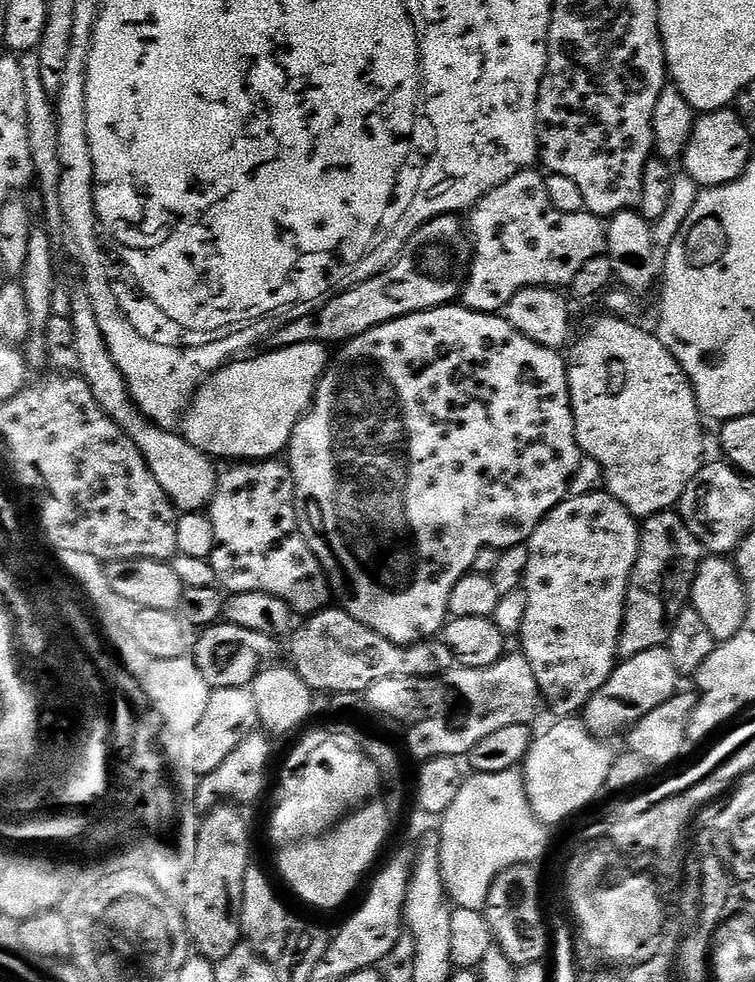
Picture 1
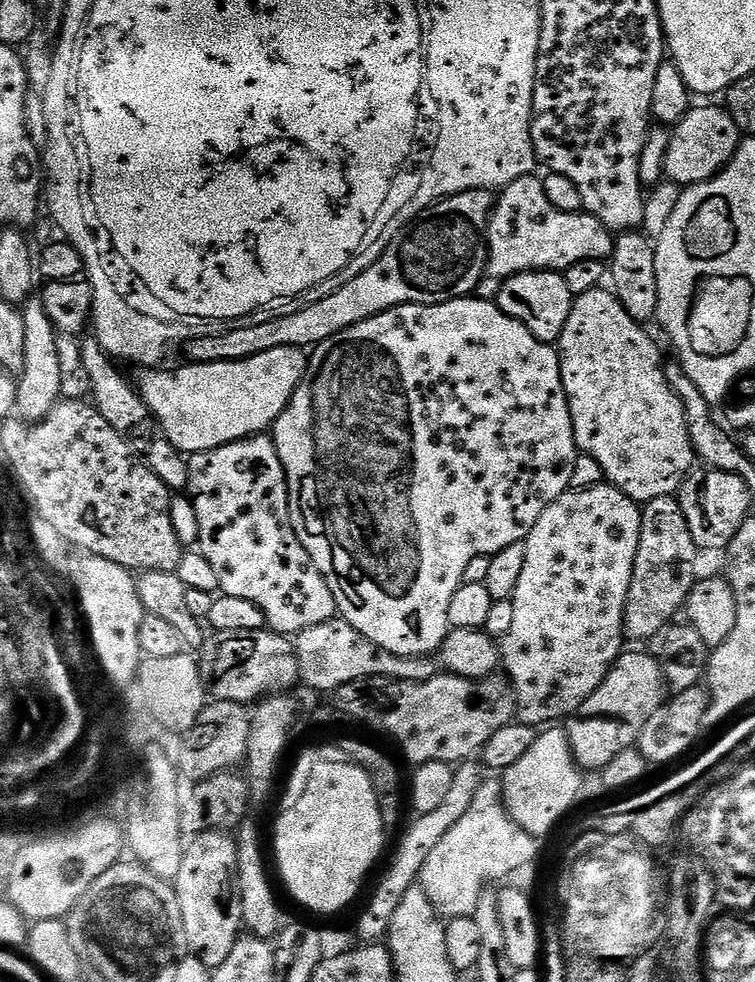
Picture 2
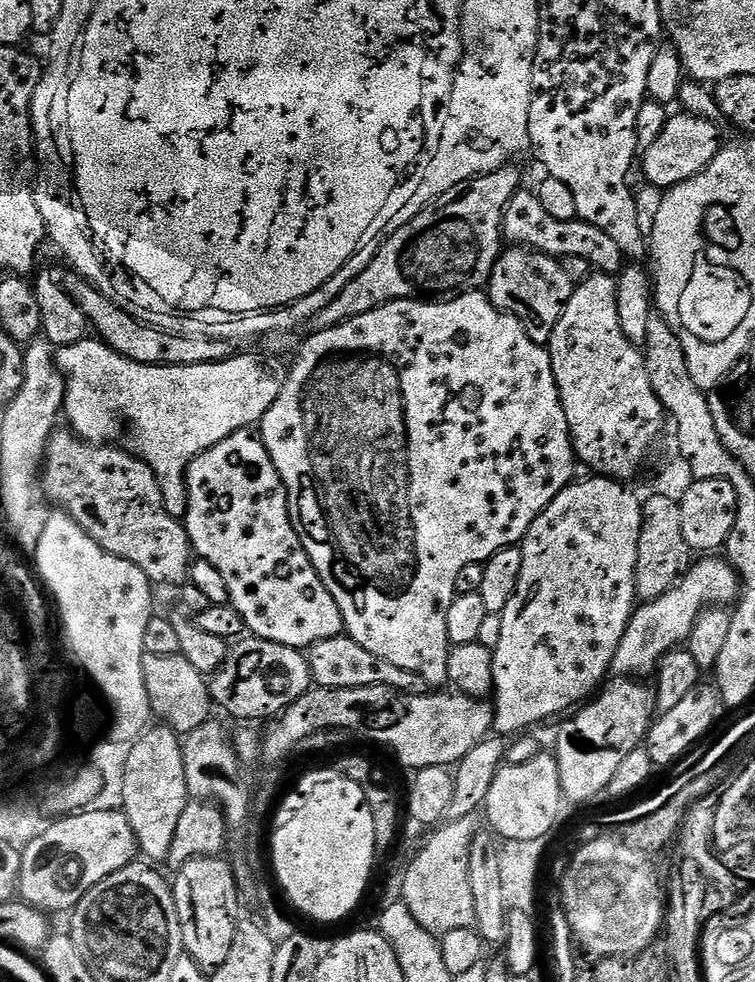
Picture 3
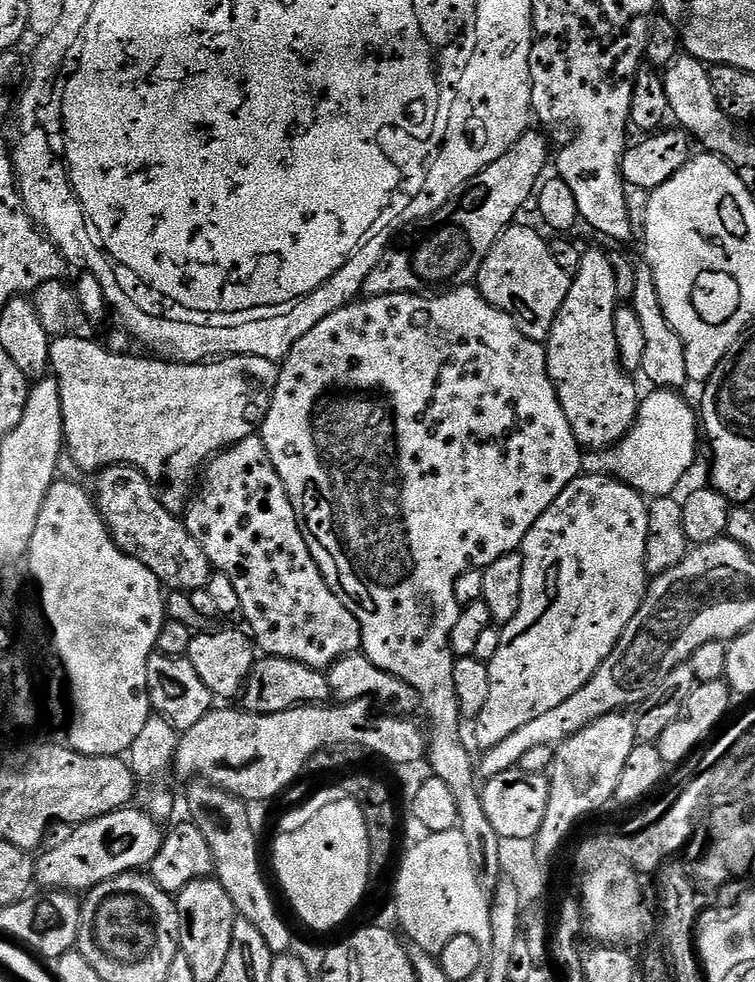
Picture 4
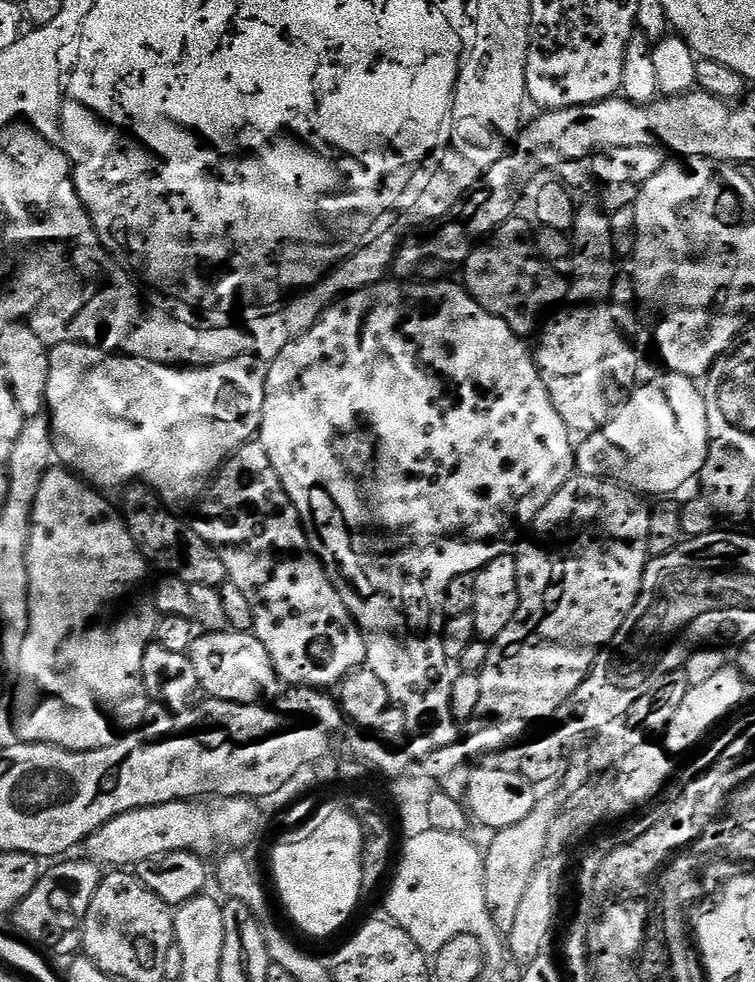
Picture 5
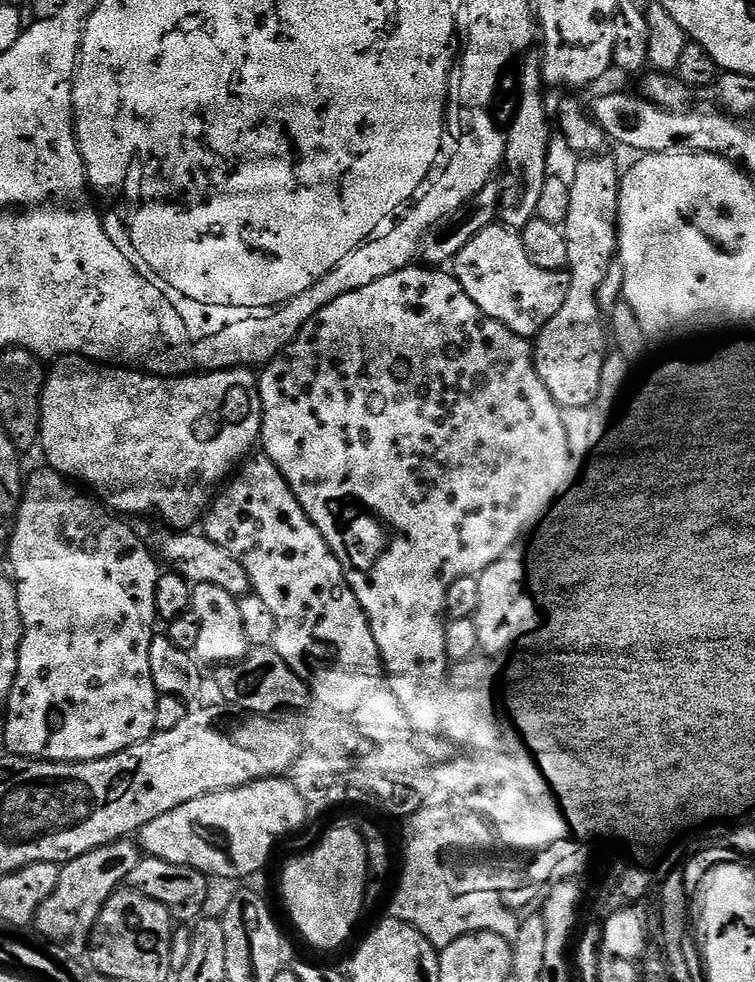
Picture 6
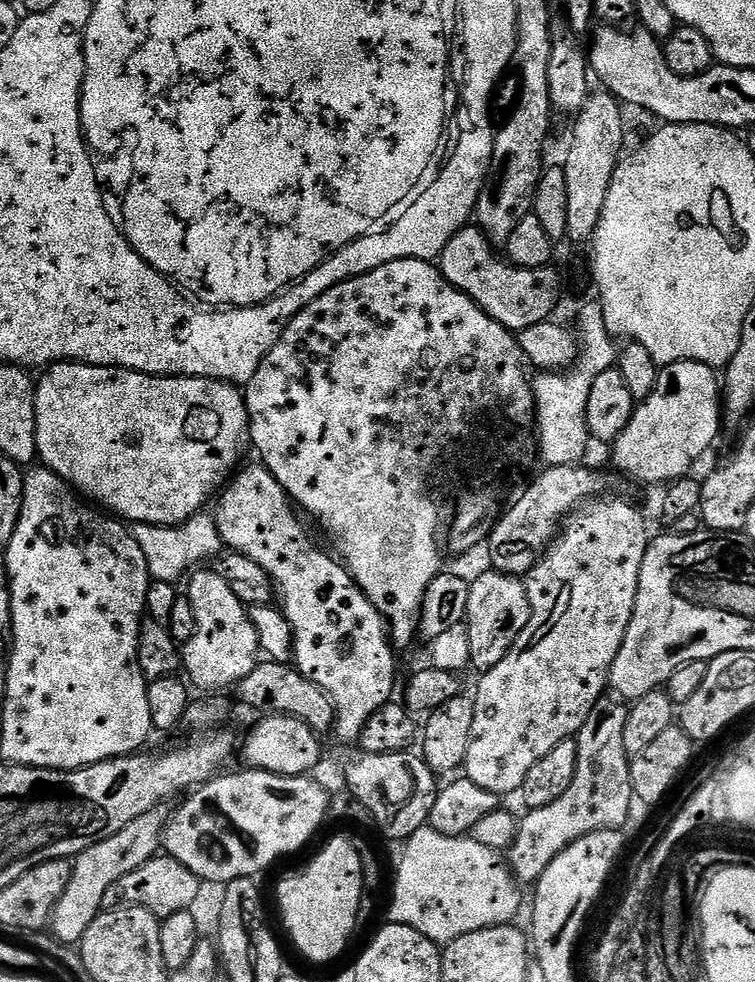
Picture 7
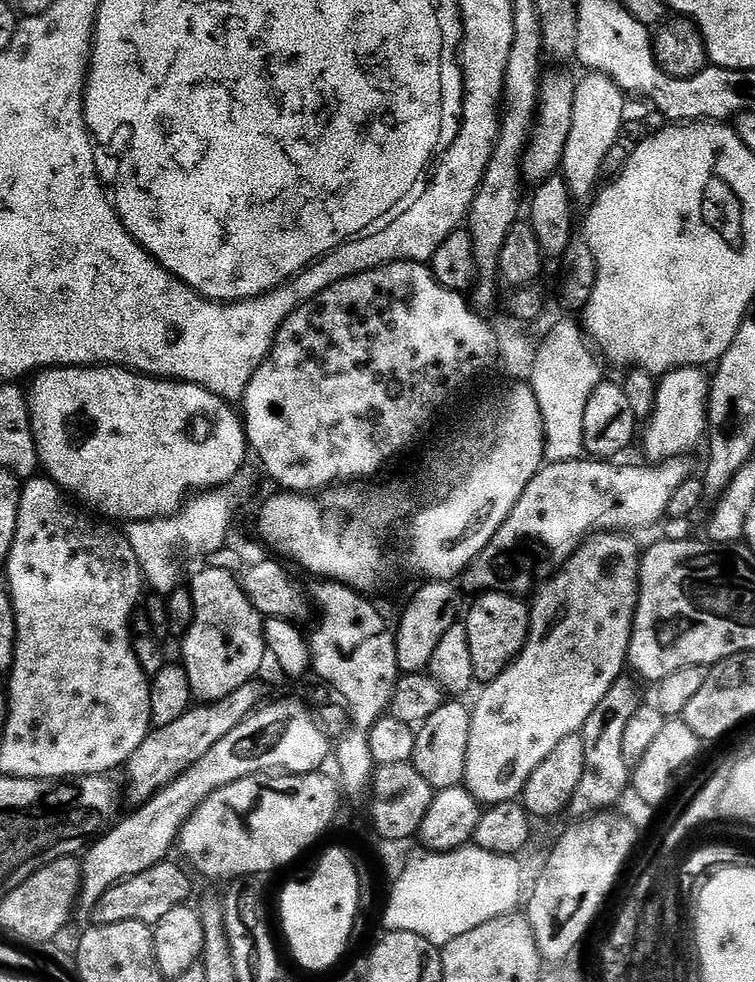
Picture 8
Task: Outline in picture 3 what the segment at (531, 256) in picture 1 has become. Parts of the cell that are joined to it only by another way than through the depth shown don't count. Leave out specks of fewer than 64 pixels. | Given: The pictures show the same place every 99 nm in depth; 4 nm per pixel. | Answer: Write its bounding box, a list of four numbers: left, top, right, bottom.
[502,190,626,274]

